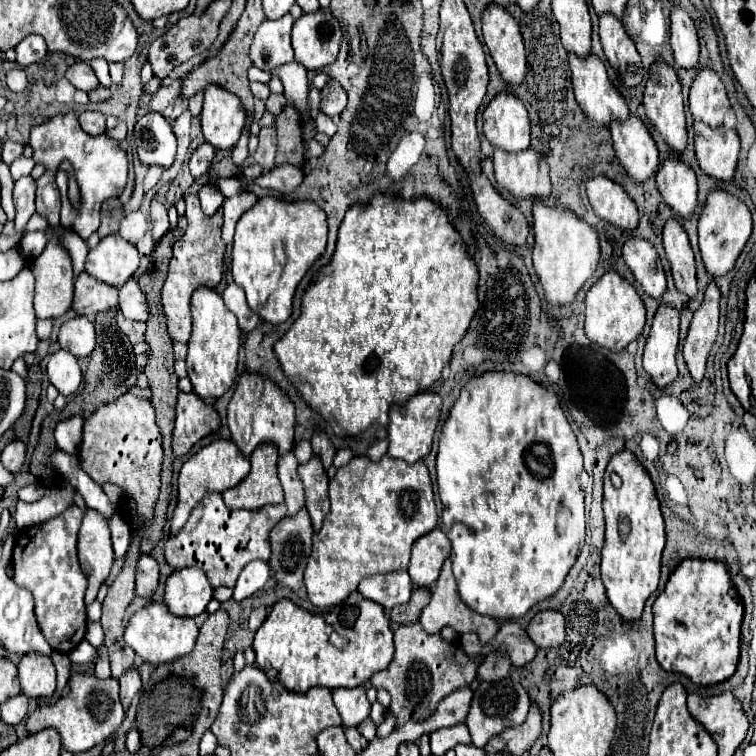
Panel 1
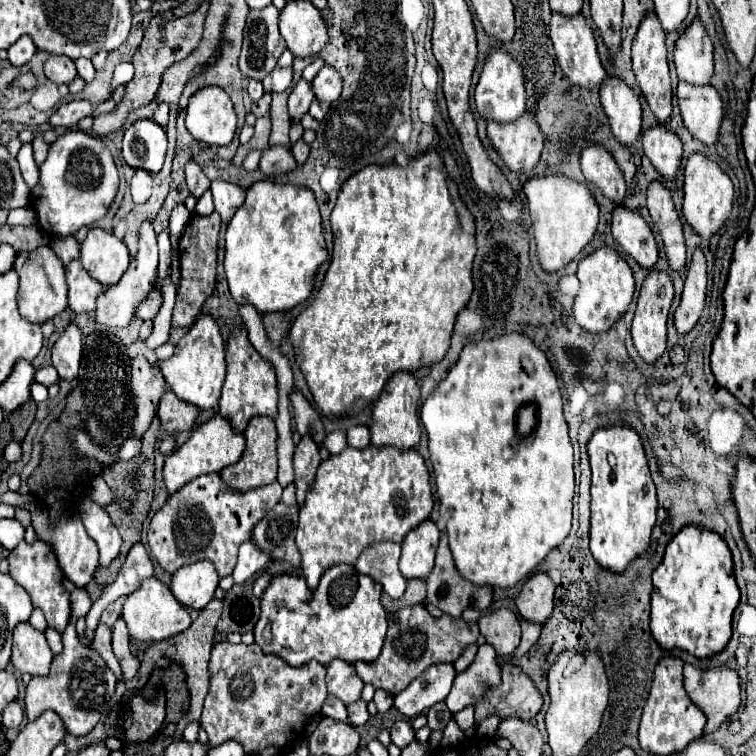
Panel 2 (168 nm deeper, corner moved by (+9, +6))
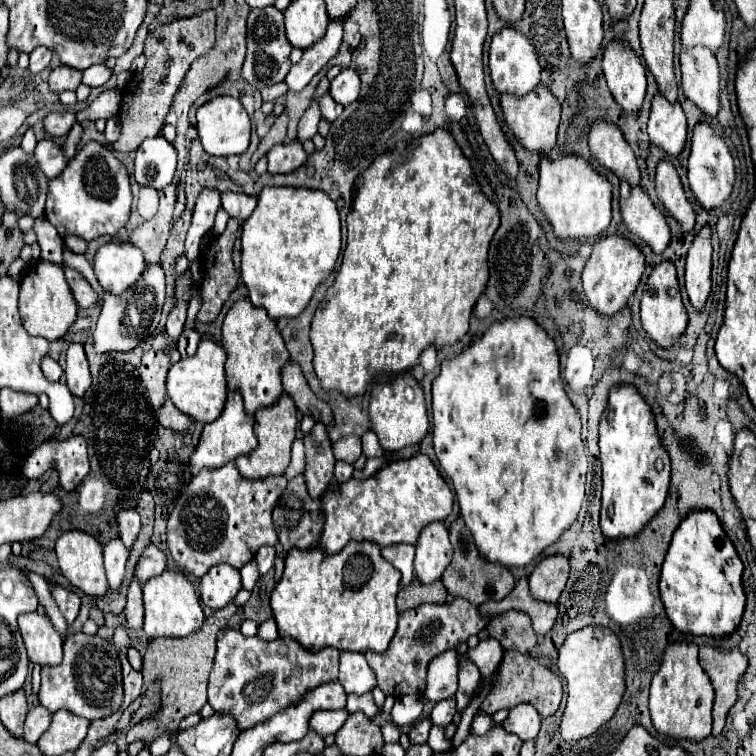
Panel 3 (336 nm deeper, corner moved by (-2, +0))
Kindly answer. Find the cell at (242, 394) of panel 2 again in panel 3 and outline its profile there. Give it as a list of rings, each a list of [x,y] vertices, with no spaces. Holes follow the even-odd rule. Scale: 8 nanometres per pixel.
[[[240,298],[226,312],[222,324],[222,346],[226,350],[228,388],[242,394],[246,412],[254,414],[258,408],[272,406],[282,394],[280,370],[290,358],[284,340],[276,330],[276,322],[268,318],[264,308],[256,308],[248,302],[248,298]]]

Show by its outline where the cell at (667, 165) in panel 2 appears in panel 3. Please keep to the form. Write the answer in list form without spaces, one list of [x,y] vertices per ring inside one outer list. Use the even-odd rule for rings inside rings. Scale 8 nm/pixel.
[[[660,92],[652,98],[648,136],[666,156],[678,156],[686,144],[686,116],[680,102],[670,104]]]

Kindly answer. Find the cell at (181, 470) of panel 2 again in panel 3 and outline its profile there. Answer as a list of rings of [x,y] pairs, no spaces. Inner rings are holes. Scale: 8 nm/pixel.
[[[228,392],[224,412],[222,412],[214,422],[204,424],[200,442],[198,442],[192,458],[190,458],[190,470],[192,470],[192,474],[196,474],[196,472],[200,472],[200,470],[204,470],[204,468],[218,468],[218,466],[222,466],[224,462],[236,460],[238,456],[252,452],[254,448],[256,448],[254,418],[248,418],[248,416],[244,414],[244,406],[242,406],[242,402],[240,402],[240,394]]]

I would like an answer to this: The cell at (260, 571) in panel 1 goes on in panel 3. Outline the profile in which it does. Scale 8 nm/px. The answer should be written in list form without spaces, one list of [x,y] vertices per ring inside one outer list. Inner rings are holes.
[[[262,546],[262,548],[256,552],[256,562],[258,562],[260,574],[266,574],[266,572],[274,566],[274,558],[276,558],[274,546]]]

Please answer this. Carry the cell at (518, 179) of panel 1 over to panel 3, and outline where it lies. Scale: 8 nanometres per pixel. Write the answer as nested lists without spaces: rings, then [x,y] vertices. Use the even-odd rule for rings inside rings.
[[[536,84],[536,90],[532,90],[532,94],[526,94],[524,98],[512,98],[512,94],[504,94],[504,98],[500,98],[500,104],[508,128],[516,134],[516,138],[522,142],[526,150],[546,156],[556,146],[562,108],[560,100],[544,84]]]

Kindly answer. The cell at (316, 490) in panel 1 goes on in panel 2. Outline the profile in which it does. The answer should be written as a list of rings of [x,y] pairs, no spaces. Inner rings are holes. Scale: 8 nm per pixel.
[[[303,436],[301,442],[295,446],[295,488],[297,488],[297,504],[303,506],[307,492],[313,486],[315,472],[319,468],[319,446],[313,442],[311,436]]]

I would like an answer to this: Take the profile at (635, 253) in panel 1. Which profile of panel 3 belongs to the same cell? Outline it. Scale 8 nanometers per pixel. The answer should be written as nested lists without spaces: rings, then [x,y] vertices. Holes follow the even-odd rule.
[[[620,186],[620,212],[628,230],[642,238],[654,254],[662,254],[670,242],[670,226],[662,210],[654,206],[642,186]]]

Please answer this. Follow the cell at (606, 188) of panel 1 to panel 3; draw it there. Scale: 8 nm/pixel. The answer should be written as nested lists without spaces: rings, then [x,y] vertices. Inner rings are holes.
[[[608,120],[592,122],[588,142],[592,154],[602,162],[604,168],[612,170],[620,180],[628,180],[630,186],[638,186],[640,170],[634,150],[628,146],[622,130],[616,124]]]

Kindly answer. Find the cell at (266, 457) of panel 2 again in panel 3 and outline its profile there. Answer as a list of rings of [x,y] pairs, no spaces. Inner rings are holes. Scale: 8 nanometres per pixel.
[[[282,394],[280,402],[276,402],[276,406],[268,406],[268,410],[256,410],[254,418],[256,418],[254,434],[258,436],[258,446],[250,454],[236,458],[240,474],[250,480],[284,474],[286,466],[290,464],[290,448],[296,438],[296,424],[298,424],[296,404],[292,402],[290,396]]]

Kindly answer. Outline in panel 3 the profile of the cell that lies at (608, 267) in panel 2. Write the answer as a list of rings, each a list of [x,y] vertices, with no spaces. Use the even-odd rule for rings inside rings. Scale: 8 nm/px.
[[[618,234],[602,236],[594,244],[592,254],[582,272],[582,284],[590,306],[602,316],[616,314],[616,310],[620,310],[634,294],[642,274],[644,274],[644,256],[642,250],[632,240]]]

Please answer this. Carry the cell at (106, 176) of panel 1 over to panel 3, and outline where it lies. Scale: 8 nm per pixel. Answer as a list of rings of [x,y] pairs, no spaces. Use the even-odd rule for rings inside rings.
[[[88,142],[68,164],[68,168],[54,180],[50,180],[50,192],[46,200],[44,218],[64,236],[80,236],[86,242],[112,236],[118,238],[118,230],[126,226],[130,216],[130,182],[128,172],[112,152],[98,142]]]

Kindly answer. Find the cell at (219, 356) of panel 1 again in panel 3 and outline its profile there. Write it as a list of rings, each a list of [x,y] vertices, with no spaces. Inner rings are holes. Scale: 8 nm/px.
[[[202,340],[192,358],[172,364],[166,378],[166,392],[168,398],[174,402],[174,406],[178,406],[180,412],[188,414],[196,422],[204,422],[204,424],[214,422],[222,414],[228,394],[224,362],[226,362],[224,348],[220,348],[220,344],[212,340]]]

